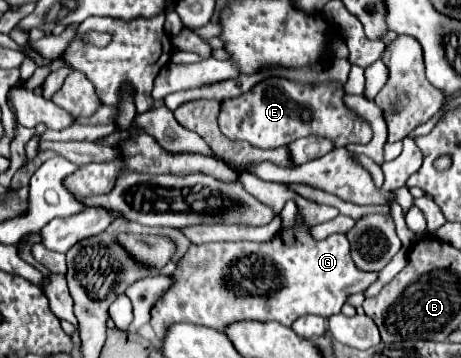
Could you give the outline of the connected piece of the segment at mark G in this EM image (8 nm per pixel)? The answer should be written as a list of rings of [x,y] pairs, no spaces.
[[[299,220],[293,228],[281,230],[271,242],[255,244],[255,242],[215,242],[215,244],[193,244],[189,252],[181,258],[179,268],[175,270],[175,284],[167,290],[161,302],[153,308],[151,326],[157,334],[157,340],[163,338],[163,330],[175,322],[191,322],[209,326],[215,330],[223,330],[227,324],[237,320],[259,320],[259,322],[279,322],[283,326],[291,326],[299,316],[317,314],[329,318],[341,312],[341,306],[349,296],[365,292],[379,274],[363,272],[355,266],[349,242],[343,234],[327,236],[325,240],[315,240],[305,228],[301,228]]]

